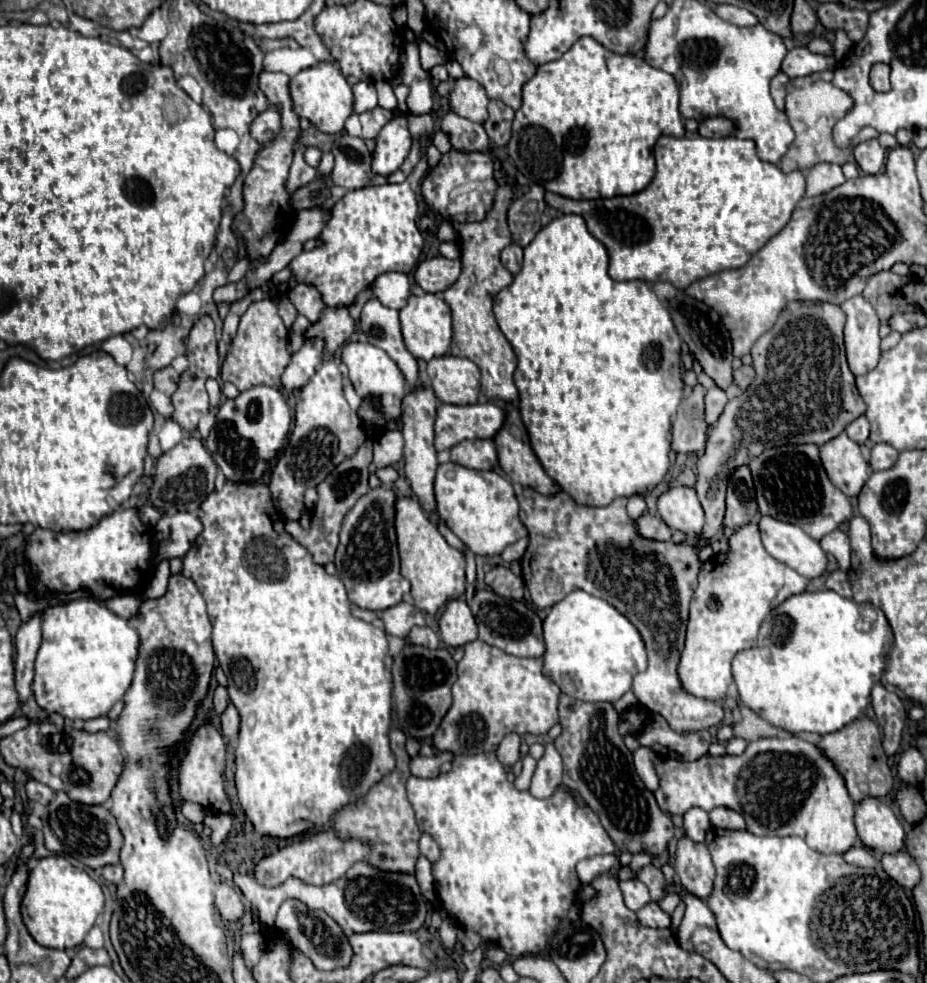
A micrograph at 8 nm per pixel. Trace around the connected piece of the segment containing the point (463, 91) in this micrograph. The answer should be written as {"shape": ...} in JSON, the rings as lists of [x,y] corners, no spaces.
{"shape":[[[465,76],[455,82],[455,88],[449,94],[451,110],[477,124],[483,124],[487,120],[487,104],[489,98],[483,92],[483,86]]]}

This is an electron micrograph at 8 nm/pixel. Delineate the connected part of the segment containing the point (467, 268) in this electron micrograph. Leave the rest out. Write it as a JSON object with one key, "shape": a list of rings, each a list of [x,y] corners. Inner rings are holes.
{"shape":[[[501,184],[497,188],[491,210],[481,222],[455,222],[451,226],[457,230],[457,246],[461,250],[463,270],[455,284],[443,292],[443,300],[449,304],[453,314],[453,344],[451,354],[463,356],[475,362],[481,370],[481,390],[487,398],[517,400],[517,388],[513,382],[513,372],[517,368],[517,356],[499,330],[493,316],[493,296],[513,282],[511,272],[501,264],[499,254],[511,244],[511,234],[507,228],[507,208],[513,204],[513,188]]]}

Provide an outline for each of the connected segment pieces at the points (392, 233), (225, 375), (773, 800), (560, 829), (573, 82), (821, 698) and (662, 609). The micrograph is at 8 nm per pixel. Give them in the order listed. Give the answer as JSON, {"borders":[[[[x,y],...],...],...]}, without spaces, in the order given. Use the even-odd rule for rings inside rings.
{"borders":[[[[427,136],[419,138],[419,162],[405,182],[349,190],[341,200],[337,200],[331,208],[331,220],[321,232],[321,246],[295,256],[287,268],[273,276],[273,282],[285,290],[289,276],[295,274],[298,283],[313,284],[327,306],[351,306],[355,296],[371,286],[379,274],[391,270],[409,274],[423,250],[423,236],[415,224],[415,192],[429,170],[425,156],[427,142]]],[[[265,298],[253,302],[241,316],[237,336],[231,340],[221,368],[223,382],[233,382],[241,392],[255,384],[271,384],[273,388],[281,388],[279,376],[289,364],[291,354],[287,350],[287,328],[283,326],[277,306],[279,304],[275,298]]],[[[761,738],[757,742],[751,742],[741,756],[703,756],[695,762],[657,758],[655,770],[659,776],[659,788],[655,790],[655,799],[660,809],[669,814],[681,816],[693,806],[699,806],[707,812],[717,806],[725,806],[739,812],[745,818],[747,830],[751,834],[799,836],[821,854],[843,854],[857,840],[853,824],[855,802],[849,798],[843,778],[839,776],[835,766],[825,756],[821,756],[815,744],[809,744],[801,738]]],[[[493,752],[477,756],[457,756],[453,770],[437,778],[407,780],[409,802],[415,810],[421,832],[433,836],[441,856],[433,864],[433,878],[441,906],[467,930],[479,932],[483,938],[495,940],[509,958],[537,954],[545,948],[551,932],[567,916],[579,890],[575,864],[597,854],[613,854],[615,844],[591,808],[579,808],[575,798],[557,788],[553,796],[539,800],[529,792],[519,792],[507,780]]],[[[589,36],[579,38],[559,60],[547,62],[537,66],[537,72],[531,80],[527,80],[523,84],[523,104],[521,108],[515,112],[515,120],[513,120],[513,132],[511,132],[511,140],[507,144],[507,154],[509,158],[515,162],[517,170],[533,184],[543,186],[549,192],[555,192],[559,196],[565,198],[573,198],[573,200],[593,200],[593,198],[611,198],[611,196],[629,196],[635,194],[639,190],[643,190],[653,174],[655,174],[655,160],[653,160],[653,144],[659,136],[683,136],[685,128],[683,128],[683,118],[679,114],[679,88],[675,84],[675,78],[663,70],[657,70],[653,66],[649,66],[643,58],[637,56],[621,56],[615,54],[607,48],[603,48],[599,42],[595,42]]],[[[833,590],[801,592],[787,598],[763,620],[757,646],[737,652],[731,662],[739,698],[763,720],[789,732],[829,734],[853,722],[869,706],[873,674],[875,682],[879,682],[885,670],[885,658],[893,644],[893,632],[879,608],[875,608],[877,620],[871,624],[871,630],[863,632],[857,628],[863,610],[863,604],[857,604],[851,598],[843,598]]],[[[523,488],[517,500],[519,518],[529,532],[529,546],[521,558],[521,572],[533,604],[537,608],[549,608],[573,590],[585,590],[587,594],[609,602],[639,630],[649,656],[649,668],[637,674],[633,680],[635,698],[651,712],[661,714],[675,732],[695,732],[719,724],[723,720],[723,710],[715,702],[695,698],[683,692],[677,678],[677,664],[681,658],[681,648],[685,642],[685,624],[689,616],[689,600],[695,590],[693,582],[697,582],[697,576],[703,566],[703,560],[699,558],[701,546],[643,538],[637,532],[635,520],[625,510],[627,498],[613,500],[607,508],[591,508],[577,506],[565,492],[545,496],[533,488]]]]}

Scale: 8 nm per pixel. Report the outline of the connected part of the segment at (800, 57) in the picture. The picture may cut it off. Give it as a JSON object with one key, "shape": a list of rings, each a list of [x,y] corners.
{"shape":[[[797,46],[797,48],[787,52],[787,56],[781,64],[781,70],[789,78],[799,78],[799,76],[809,76],[809,74],[815,74],[815,72],[823,72],[823,70],[833,70],[835,66],[837,66],[835,58],[813,54],[807,48]]]}

